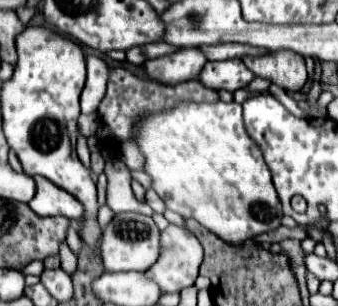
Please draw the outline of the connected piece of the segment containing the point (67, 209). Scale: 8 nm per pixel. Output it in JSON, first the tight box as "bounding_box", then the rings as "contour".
{"bounding_box":[29,175,83,221],"contour":[[[35,175],[33,177],[37,183],[37,193],[35,197],[29,201],[29,207],[41,215],[41,217],[53,217],[53,215],[63,215],[69,221],[81,219],[83,217],[83,203],[73,197],[71,193],[67,193],[65,189],[53,185],[49,179]]]}

